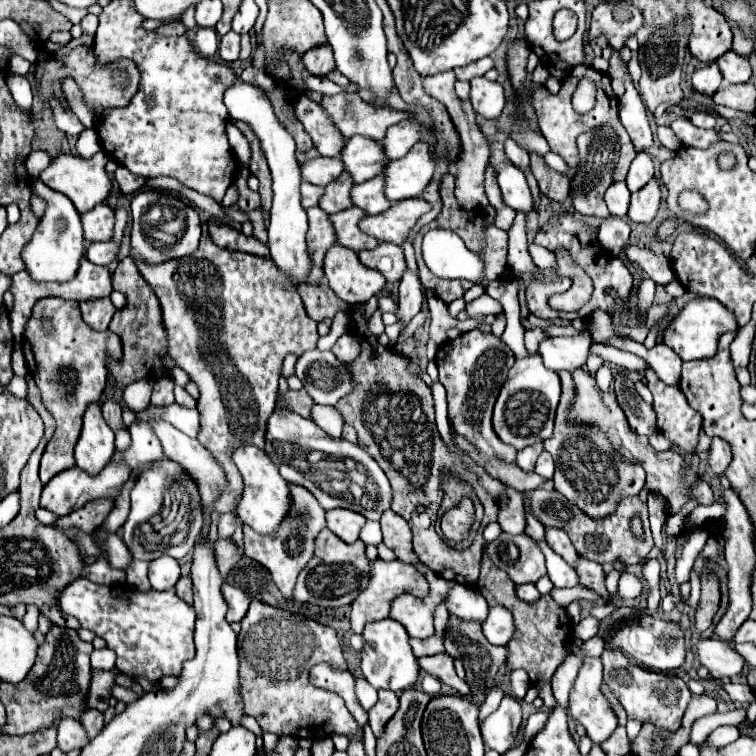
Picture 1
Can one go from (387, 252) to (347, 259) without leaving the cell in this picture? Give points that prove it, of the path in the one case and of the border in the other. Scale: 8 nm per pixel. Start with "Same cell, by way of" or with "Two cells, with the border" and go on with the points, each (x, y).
Two cells, with the border (357, 252), (360, 261), (366, 267), (379, 271), (387, 281)

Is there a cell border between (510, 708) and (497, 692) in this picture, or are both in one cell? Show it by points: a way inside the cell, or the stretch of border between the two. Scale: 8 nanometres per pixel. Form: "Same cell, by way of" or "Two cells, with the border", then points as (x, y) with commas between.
Two cells, with the border (480, 721), (484, 721), (488, 715), (491, 715), (498, 709), (506, 690)

